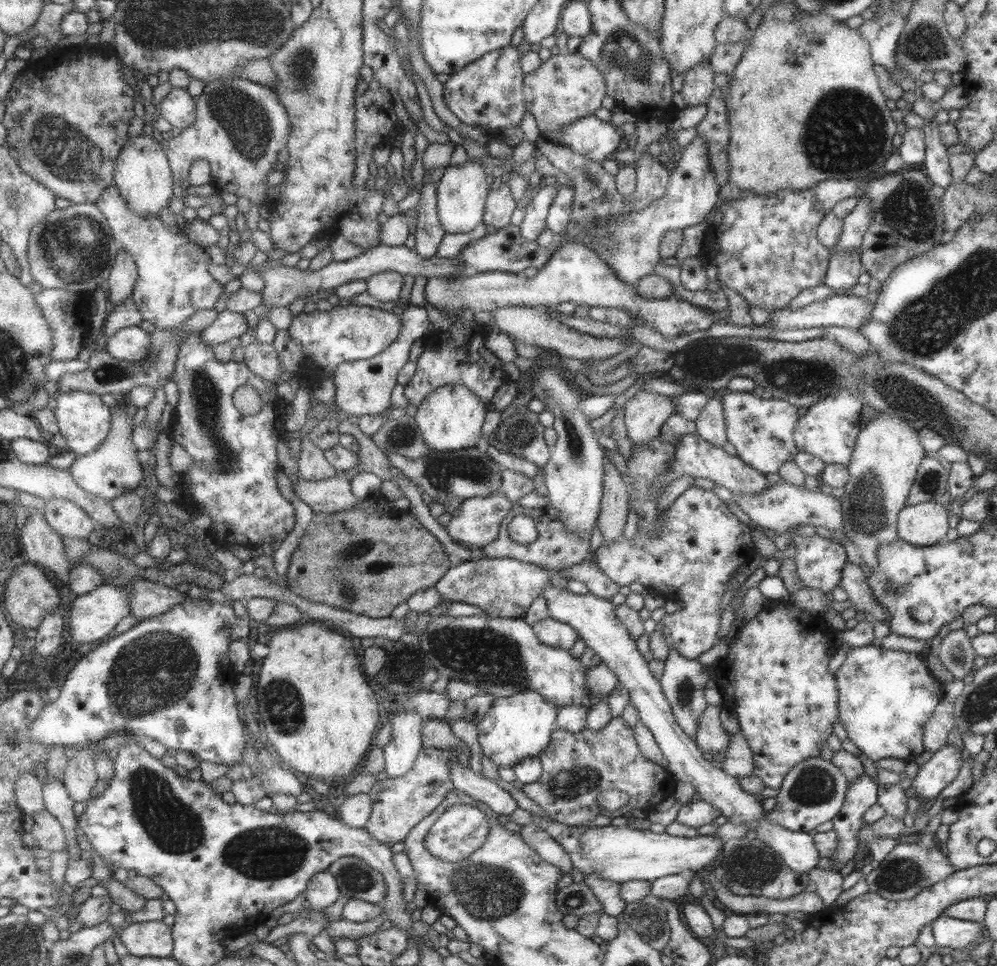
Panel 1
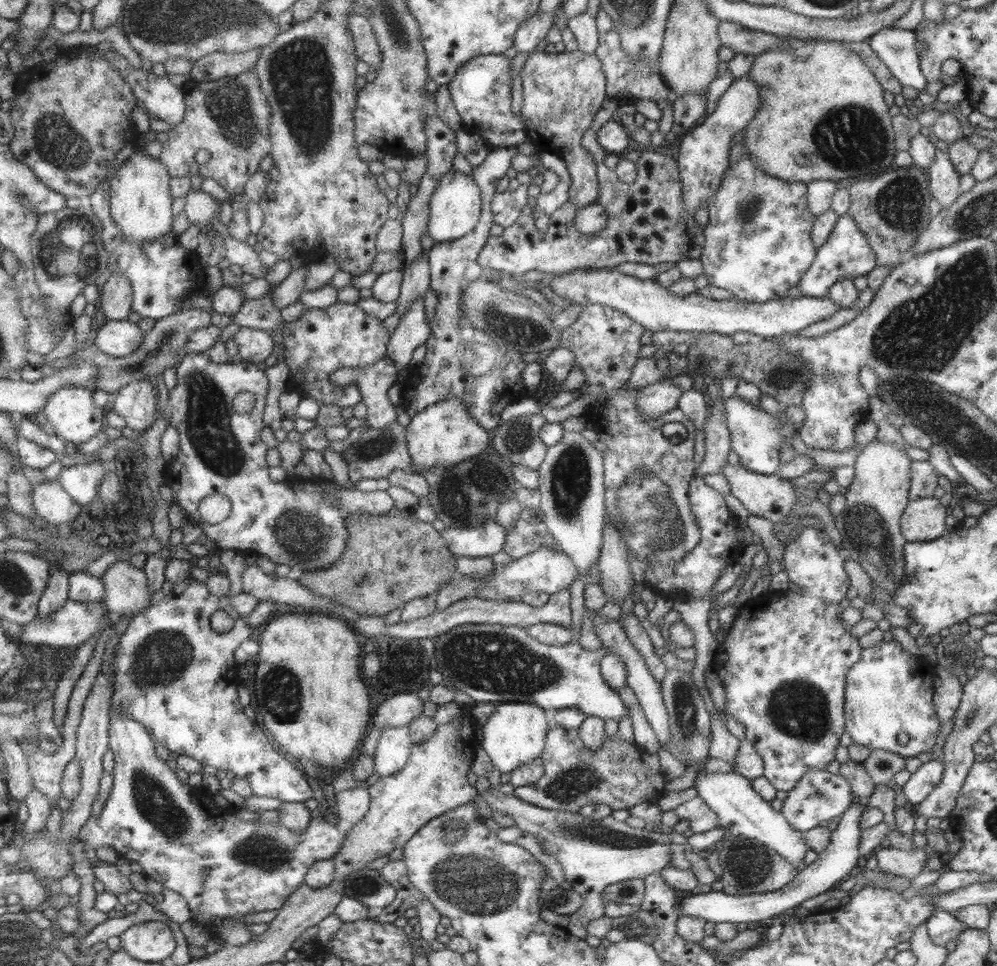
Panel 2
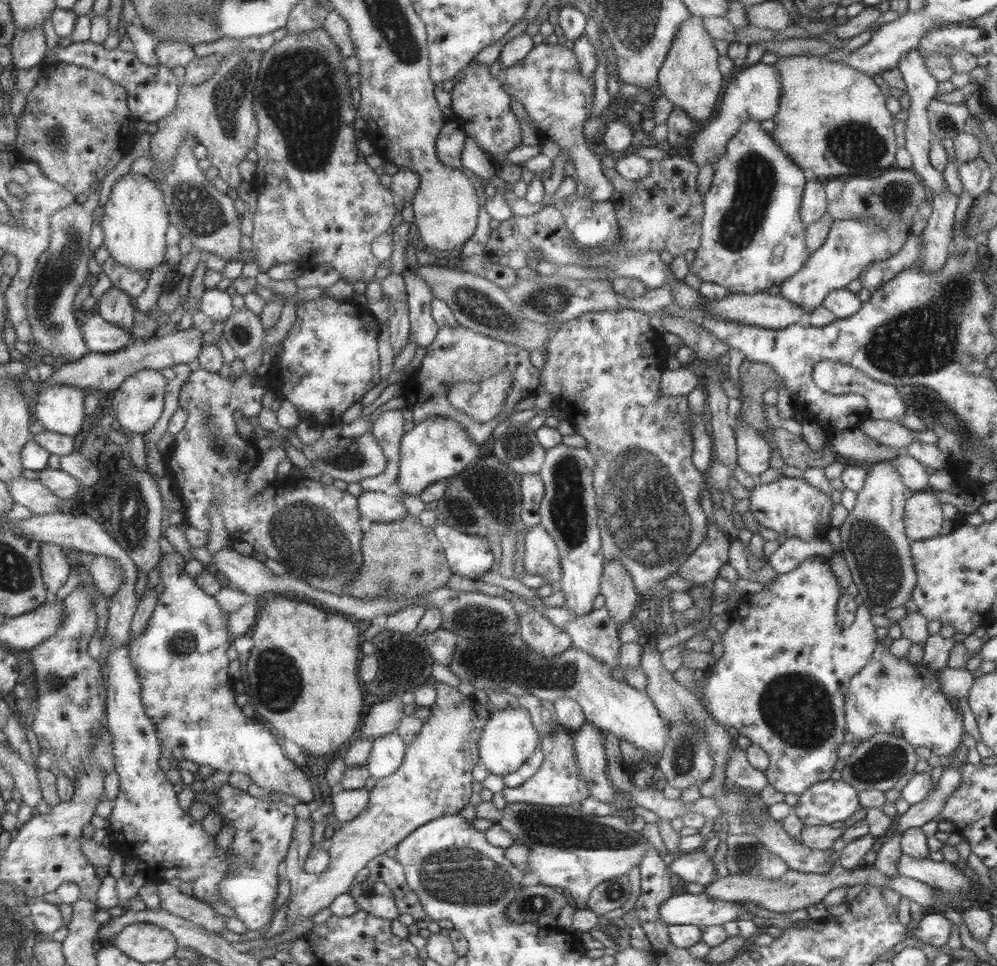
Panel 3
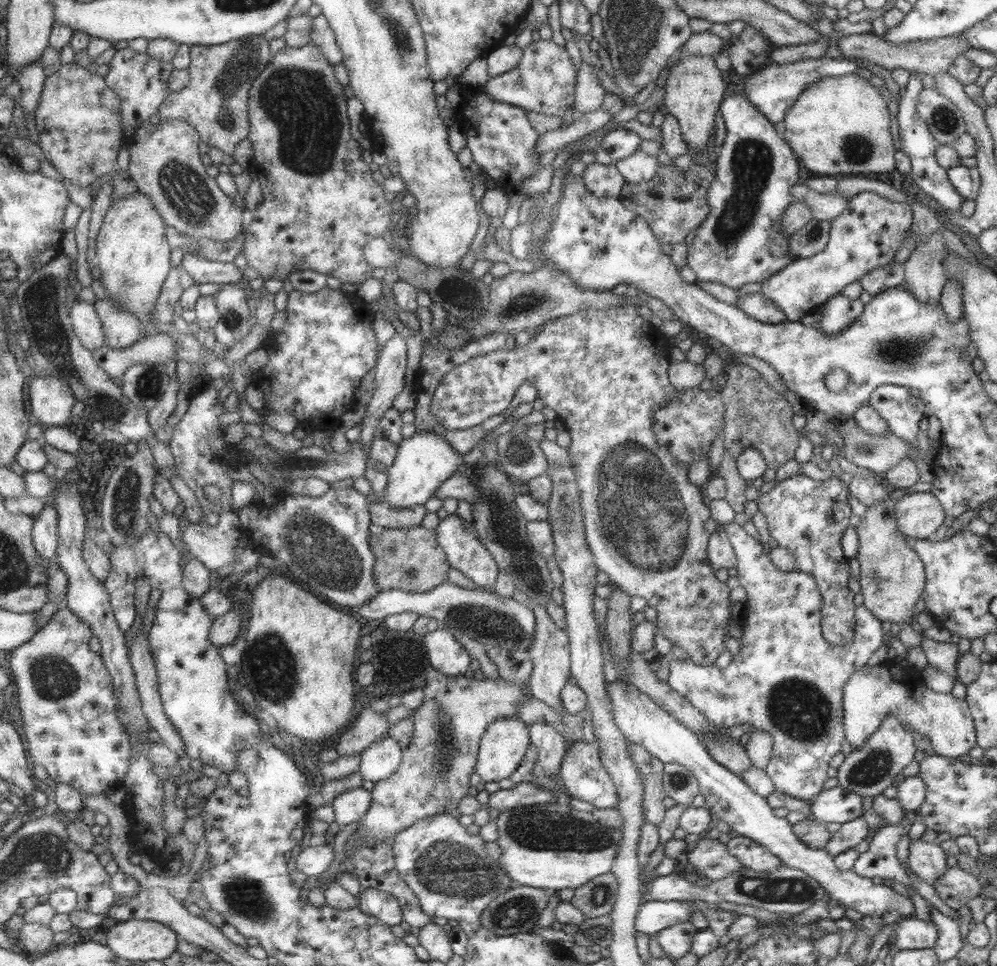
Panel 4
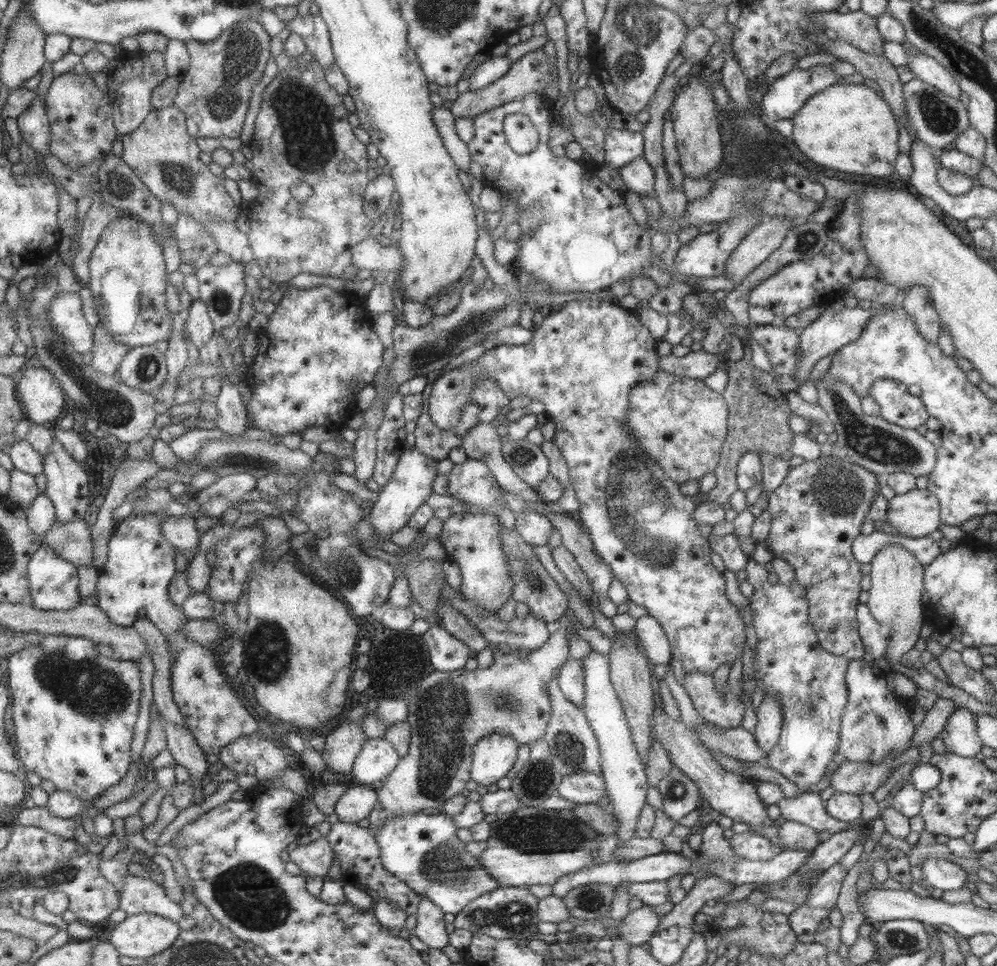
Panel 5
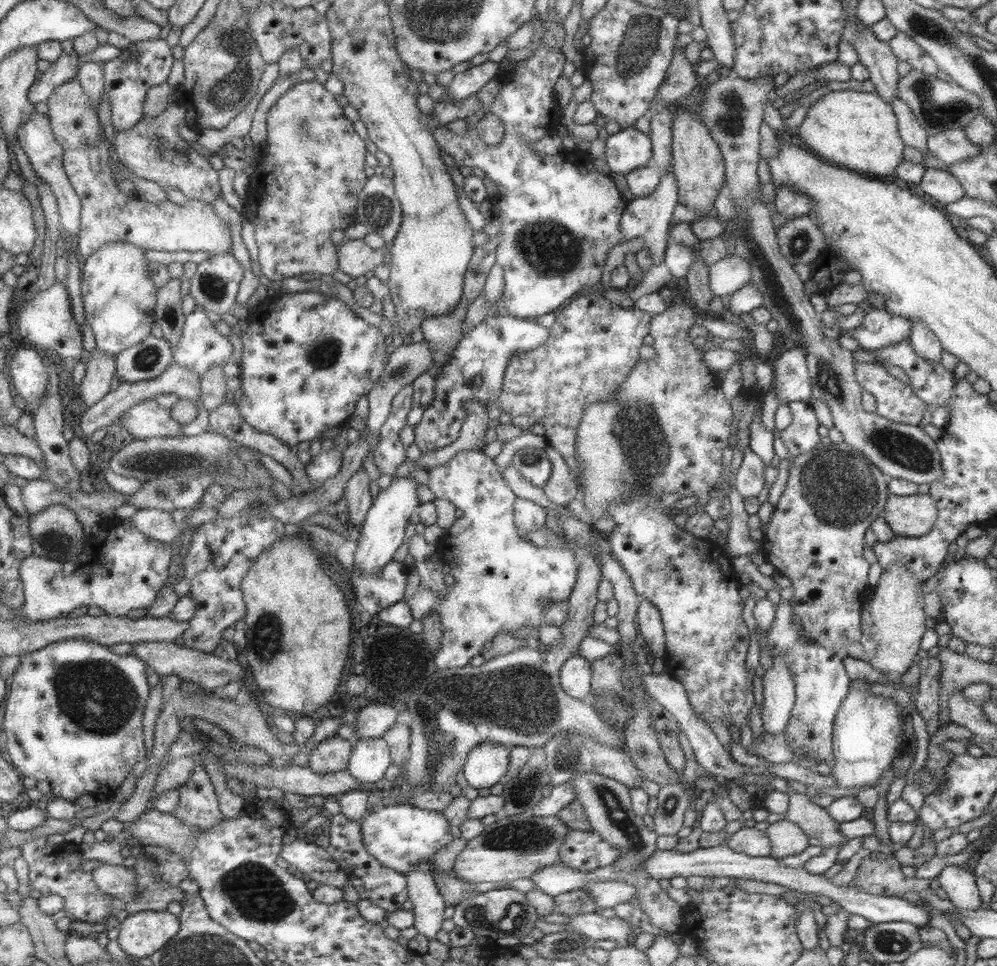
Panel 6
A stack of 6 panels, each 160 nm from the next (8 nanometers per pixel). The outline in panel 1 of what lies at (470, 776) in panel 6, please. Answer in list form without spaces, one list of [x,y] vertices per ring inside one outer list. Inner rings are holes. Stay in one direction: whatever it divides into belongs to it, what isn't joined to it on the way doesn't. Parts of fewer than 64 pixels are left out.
[[[519,691],[511,696],[494,697],[483,720],[477,724],[477,741],[483,755],[497,768],[513,768],[523,758],[535,758],[549,744],[551,732],[556,730],[557,707],[547,704],[544,696],[535,691]]]

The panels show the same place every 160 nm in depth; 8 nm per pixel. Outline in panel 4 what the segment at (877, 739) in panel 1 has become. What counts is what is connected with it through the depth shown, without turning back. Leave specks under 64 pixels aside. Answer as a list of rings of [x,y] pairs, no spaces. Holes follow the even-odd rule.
[[[891,661],[878,665],[863,665],[845,681],[842,688],[842,722],[844,741],[851,750],[859,748],[881,722],[893,716],[924,737],[924,742],[937,756],[959,759],[976,745],[975,726],[964,699],[951,693],[939,693],[924,684],[910,681],[912,669],[898,667]]]

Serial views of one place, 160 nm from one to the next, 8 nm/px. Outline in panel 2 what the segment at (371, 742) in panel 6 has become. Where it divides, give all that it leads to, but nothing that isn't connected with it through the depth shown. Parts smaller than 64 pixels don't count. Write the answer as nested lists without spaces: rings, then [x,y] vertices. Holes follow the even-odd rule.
[[[406,726],[383,729],[372,757],[374,772],[380,778],[399,773],[407,764],[411,746]]]

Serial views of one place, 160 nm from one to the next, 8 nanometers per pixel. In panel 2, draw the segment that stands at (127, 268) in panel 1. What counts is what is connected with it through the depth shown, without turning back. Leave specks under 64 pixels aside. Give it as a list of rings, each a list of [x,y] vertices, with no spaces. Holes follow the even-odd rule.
[[[112,274],[100,292],[103,315],[110,320],[123,320],[134,307],[134,289],[125,274]]]

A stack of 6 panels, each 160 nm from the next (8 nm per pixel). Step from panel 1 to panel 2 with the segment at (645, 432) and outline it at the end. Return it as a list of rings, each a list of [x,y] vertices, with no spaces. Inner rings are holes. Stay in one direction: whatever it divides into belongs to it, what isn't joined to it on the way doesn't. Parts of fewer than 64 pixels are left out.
[[[667,380],[641,387],[636,394],[634,406],[642,412],[644,418],[655,418],[669,412],[676,406],[681,389]]]

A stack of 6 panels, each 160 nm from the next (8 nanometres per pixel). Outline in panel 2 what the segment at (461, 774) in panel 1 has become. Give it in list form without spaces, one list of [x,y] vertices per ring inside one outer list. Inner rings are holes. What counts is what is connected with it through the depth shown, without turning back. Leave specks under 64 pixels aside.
[[[496,787],[483,790],[478,795],[490,810],[510,816],[520,831],[533,835],[543,852],[555,860],[564,872],[565,886],[575,890],[582,898],[580,907],[569,917],[566,928],[577,938],[584,939],[586,926],[603,916],[600,894],[608,884],[631,878],[643,879],[648,874],[660,872],[671,862],[669,843],[674,841],[670,833],[632,828],[625,821],[614,820],[611,815],[602,819],[591,819],[580,813],[549,810],[529,804],[512,794],[501,794]]]

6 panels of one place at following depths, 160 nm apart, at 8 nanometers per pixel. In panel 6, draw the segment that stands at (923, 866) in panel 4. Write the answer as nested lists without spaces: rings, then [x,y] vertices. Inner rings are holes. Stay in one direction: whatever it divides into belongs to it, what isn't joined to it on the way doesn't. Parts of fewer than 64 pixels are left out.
[[[959,865],[944,866],[936,876],[942,888],[955,907],[969,909],[979,907],[980,899],[975,887],[976,876]]]

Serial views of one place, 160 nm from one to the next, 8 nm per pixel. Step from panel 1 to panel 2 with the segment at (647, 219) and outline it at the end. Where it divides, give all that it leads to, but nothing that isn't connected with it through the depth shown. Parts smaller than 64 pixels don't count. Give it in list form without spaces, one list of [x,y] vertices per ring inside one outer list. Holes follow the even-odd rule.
[[[746,74],[734,79],[726,91],[719,97],[717,105],[702,123],[695,125],[678,145],[675,161],[682,184],[682,203],[688,212],[694,212],[702,202],[709,202],[715,194],[721,179],[729,165],[730,138],[733,133],[743,131],[749,120],[760,107],[758,88]]]

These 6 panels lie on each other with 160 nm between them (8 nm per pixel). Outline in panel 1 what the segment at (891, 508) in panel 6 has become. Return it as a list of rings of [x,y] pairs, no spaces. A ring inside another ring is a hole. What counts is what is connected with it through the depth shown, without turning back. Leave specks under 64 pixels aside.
[[[940,503],[905,506],[897,516],[896,534],[911,546],[932,546],[944,541],[949,515]]]

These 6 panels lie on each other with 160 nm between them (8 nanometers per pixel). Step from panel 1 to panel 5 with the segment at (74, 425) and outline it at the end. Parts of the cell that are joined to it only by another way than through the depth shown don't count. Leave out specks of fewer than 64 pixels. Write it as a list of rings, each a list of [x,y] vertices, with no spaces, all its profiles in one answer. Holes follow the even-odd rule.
[[[25,368],[17,377],[19,396],[27,417],[37,424],[60,419],[67,402],[59,380],[45,368]]]

